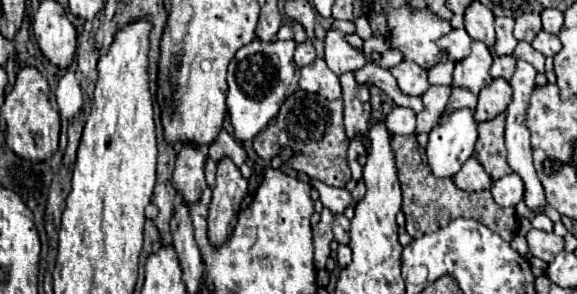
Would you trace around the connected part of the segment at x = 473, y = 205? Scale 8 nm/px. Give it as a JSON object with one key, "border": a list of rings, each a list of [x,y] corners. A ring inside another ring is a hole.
{"border":[[[393,135],[391,137],[391,149],[395,153],[395,165],[397,165],[397,175],[403,191],[403,213],[407,217],[407,233],[417,239],[423,237],[425,233],[437,231],[439,227],[447,225],[451,219],[457,217],[471,217],[491,231],[499,233],[505,241],[511,241],[517,229],[517,215],[515,207],[497,207],[493,201],[491,189],[477,191],[477,193],[467,193],[459,187],[455,187],[451,177],[435,177],[431,173],[431,167],[425,157],[425,149],[417,143],[415,135]]]}

